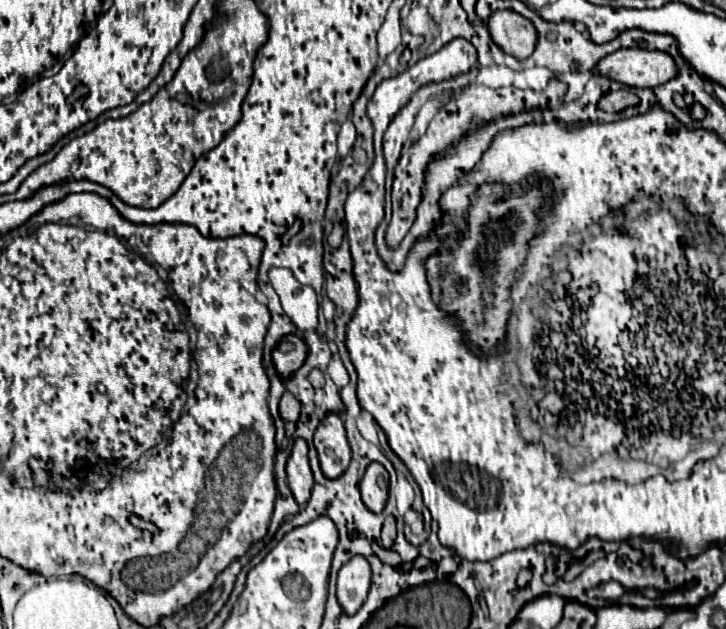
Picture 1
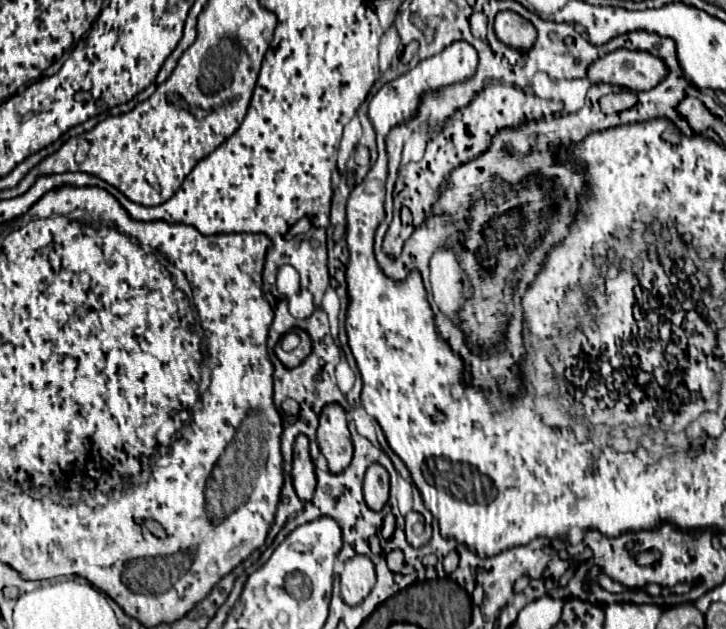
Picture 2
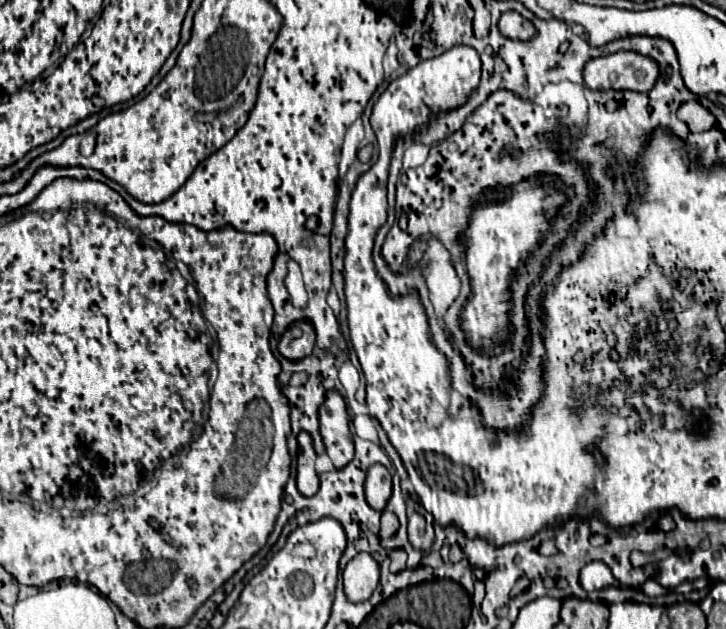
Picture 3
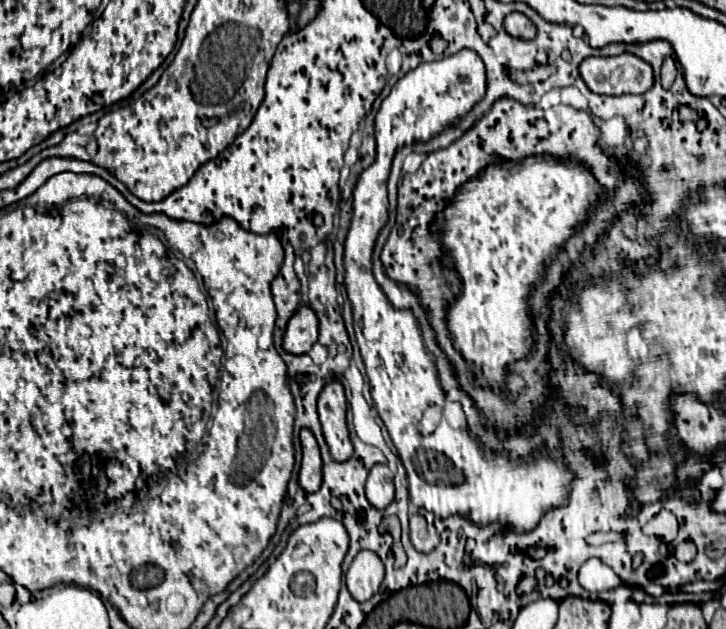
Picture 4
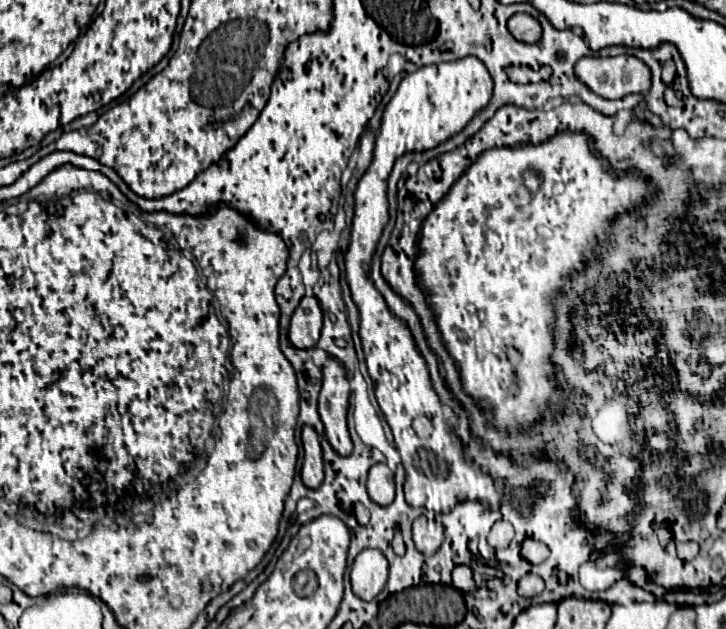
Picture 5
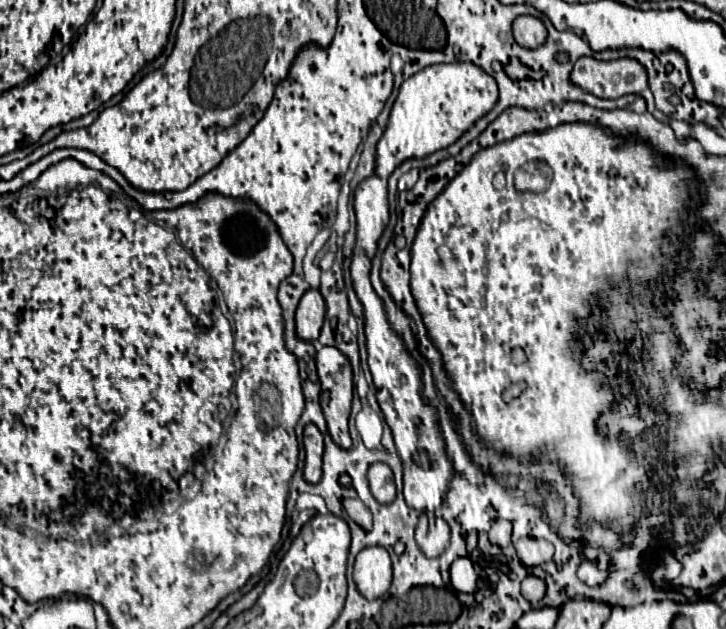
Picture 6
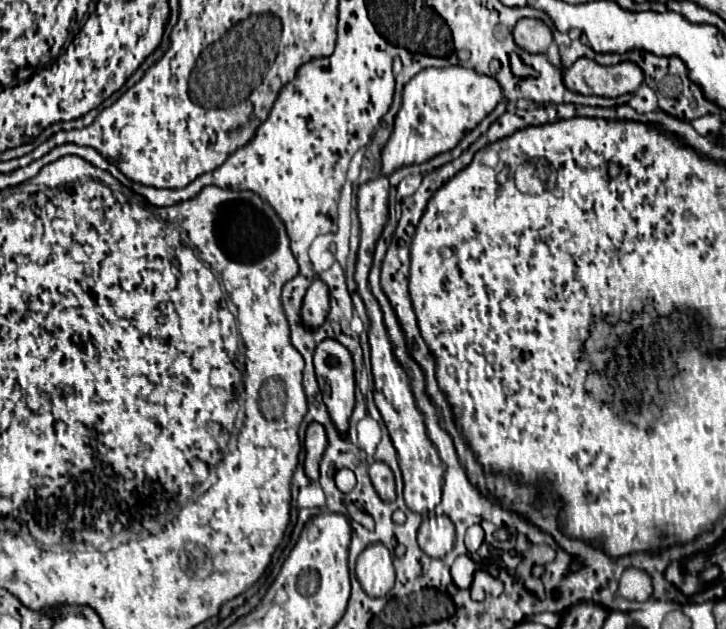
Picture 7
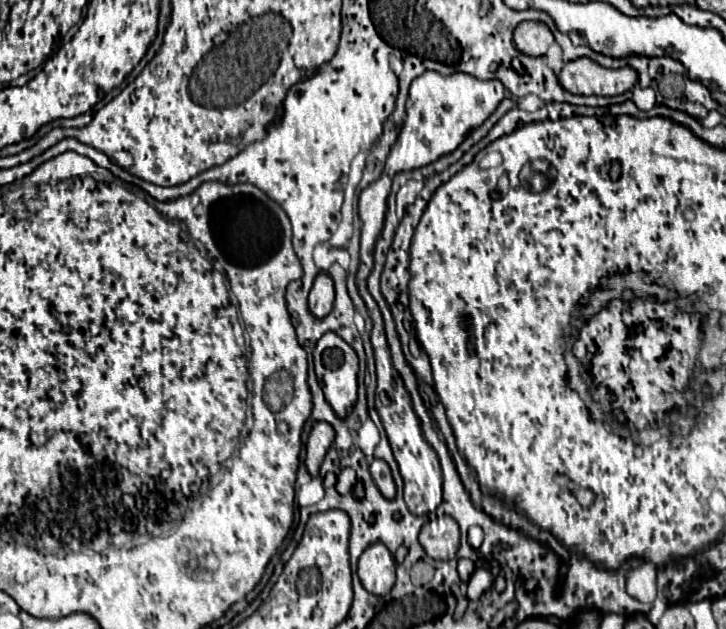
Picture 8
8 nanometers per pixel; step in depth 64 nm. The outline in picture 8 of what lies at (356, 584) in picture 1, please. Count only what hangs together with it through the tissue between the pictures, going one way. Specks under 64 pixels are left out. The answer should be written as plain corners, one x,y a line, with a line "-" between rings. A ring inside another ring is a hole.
384,544
368,546
358,560
362,586
374,596
386,596
396,582
396,562

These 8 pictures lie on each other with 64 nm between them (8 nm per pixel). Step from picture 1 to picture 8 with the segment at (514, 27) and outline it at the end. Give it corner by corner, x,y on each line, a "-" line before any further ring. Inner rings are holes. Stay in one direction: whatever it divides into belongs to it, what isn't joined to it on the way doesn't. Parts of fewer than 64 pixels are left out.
520,22
514,30
514,44
516,48
532,58
544,56
550,44
554,42
554,36
550,28
542,22

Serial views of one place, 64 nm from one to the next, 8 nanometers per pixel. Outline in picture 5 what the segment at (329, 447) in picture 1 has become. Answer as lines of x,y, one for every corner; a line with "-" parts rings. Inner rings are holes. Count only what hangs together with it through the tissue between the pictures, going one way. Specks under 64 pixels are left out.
328,356
322,366
322,390
318,398
318,412
326,428
326,436
332,448
340,456
352,452
352,440
346,428
350,398
350,380
346,376
344,364
334,356

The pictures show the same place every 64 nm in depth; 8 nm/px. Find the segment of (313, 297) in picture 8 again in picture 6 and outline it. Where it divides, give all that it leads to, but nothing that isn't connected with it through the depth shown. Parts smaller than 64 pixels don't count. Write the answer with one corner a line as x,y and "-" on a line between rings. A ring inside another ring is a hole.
310,288
296,310
296,332
298,338
314,342
320,334
322,322
326,316
326,304
324,298
320,296
320,288

